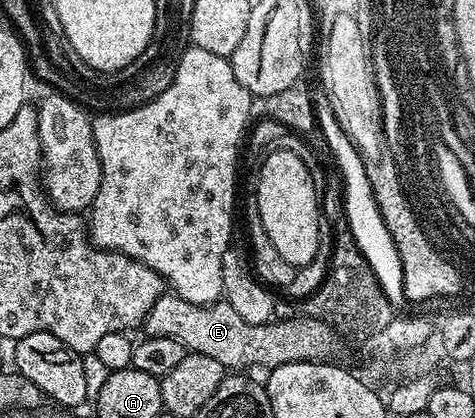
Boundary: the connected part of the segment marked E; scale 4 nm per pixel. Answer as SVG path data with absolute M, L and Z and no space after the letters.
M173 292L162 294L146 313L144 330L151 338L174 338L187 351L212 356L230 372L242 372L245 366L273 368L289 362L324 362L333 359L336 335L333 328L315 318L295 316L278 321L271 320L262 326L250 324L231 308L225 300L210 306L188 304Z

